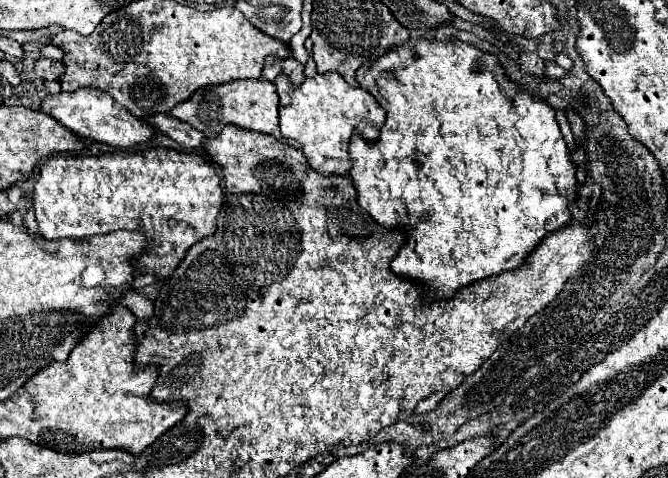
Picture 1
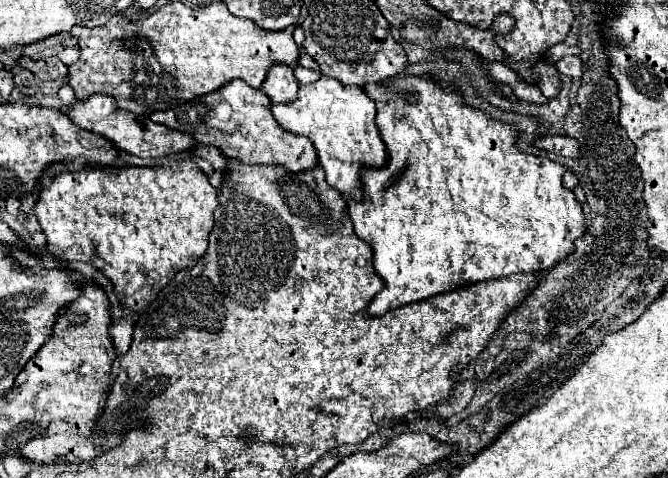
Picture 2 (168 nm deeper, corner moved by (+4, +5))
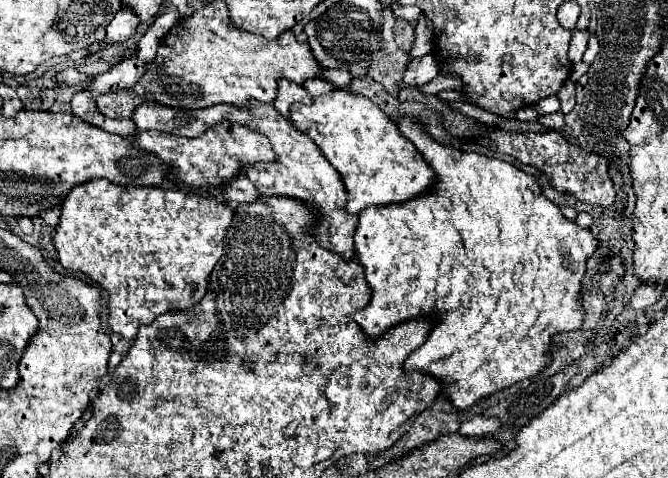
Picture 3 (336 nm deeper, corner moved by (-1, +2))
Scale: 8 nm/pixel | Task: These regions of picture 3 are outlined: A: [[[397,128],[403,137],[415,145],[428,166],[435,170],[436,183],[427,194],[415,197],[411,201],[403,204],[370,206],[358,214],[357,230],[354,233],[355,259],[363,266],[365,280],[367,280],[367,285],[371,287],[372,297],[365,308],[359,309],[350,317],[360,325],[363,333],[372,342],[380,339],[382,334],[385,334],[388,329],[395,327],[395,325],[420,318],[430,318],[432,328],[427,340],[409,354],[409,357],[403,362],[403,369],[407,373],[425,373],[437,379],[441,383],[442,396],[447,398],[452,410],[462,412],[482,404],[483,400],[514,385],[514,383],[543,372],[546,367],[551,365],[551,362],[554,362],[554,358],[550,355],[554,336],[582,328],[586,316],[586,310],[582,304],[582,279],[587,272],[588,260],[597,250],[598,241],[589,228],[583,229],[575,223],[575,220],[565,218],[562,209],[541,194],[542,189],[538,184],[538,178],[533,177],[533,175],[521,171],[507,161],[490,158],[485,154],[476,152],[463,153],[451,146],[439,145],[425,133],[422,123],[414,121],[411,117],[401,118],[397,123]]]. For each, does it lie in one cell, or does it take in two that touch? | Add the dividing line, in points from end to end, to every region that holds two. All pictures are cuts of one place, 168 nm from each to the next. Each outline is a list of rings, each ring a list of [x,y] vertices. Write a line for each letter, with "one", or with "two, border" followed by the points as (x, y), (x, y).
A: one

